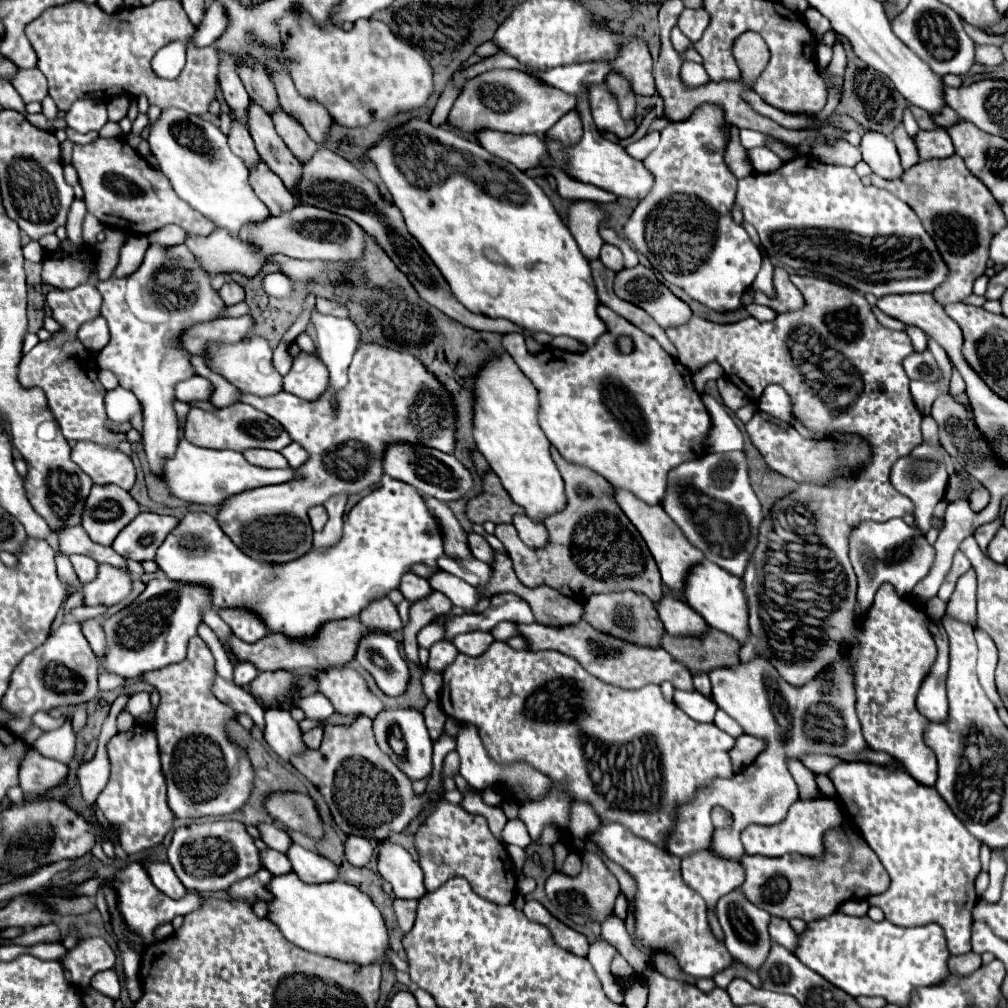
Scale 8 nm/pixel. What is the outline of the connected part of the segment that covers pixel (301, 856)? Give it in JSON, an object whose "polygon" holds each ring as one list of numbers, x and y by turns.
{"polygon":[[293,844,287,852,291,864,293,864,293,872,305,882,305,884,321,884,321,882,333,882,339,876,339,868,335,866,335,862,331,862,329,858,313,852,313,850,305,850,299,844]]}

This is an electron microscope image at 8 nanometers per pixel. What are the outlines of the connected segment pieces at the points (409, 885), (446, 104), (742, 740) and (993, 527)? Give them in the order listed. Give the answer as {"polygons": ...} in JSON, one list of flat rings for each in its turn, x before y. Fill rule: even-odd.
{"polygons":[[[389,840,381,844,379,850,379,872,393,886,397,898,419,900,427,890,423,884,423,870,411,858,411,854]],[[449,84,449,86,443,90,443,94,441,94,441,98,439,98,439,102,437,102,437,106,435,106,429,122,431,122,431,124,435,124,435,122,443,122,443,124,445,124,445,120,447,120,447,116,449,116,449,110,451,110,451,106,453,106,453,102,455,102,457,96,459,96,459,90,451,88,451,84]],[[739,736,733,750,731,750,731,762,733,762,733,770,741,772,745,768,745,764,751,764,755,760,755,756,763,750,763,742,753,738,753,736]],[[997,518,997,520,993,520,993,522,989,522,989,524,983,524,981,528,977,528,977,532,975,532,975,540,977,540,977,544,981,546,983,552,985,552,987,544,991,542,991,538,995,536,995,532,999,530,999,526,1001,526,1001,518]]]}

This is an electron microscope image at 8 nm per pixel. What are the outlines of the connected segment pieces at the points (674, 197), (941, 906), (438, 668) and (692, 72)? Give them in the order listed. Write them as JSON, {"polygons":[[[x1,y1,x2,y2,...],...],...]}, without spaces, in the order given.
{"polygons":[[[701,104,701,106,695,108,693,114,687,116,685,120,681,120,681,122,669,122,667,128,661,132,661,142,659,142,659,146,643,160,645,166,647,166,647,168,653,172,653,176,655,176,655,186,653,186,651,192,637,204,637,208,633,210,633,214,631,214,631,218,629,218,631,222,627,222,627,224,623,226,625,238,629,238,629,242,631,242,641,254,645,254,645,256,649,258,651,266,653,266,655,270,659,270,667,282,671,282,671,284,683,288,689,296,693,296,693,300,697,300,697,302,701,302,701,304,705,304,705,306,709,306,709,308,713,308,713,310,717,310,717,312,727,312,727,310,735,310,735,308,741,306,741,298,739,298,739,296,741,296,745,290,749,290,749,286,753,284,753,280,755,280,755,276,757,276,757,272,759,272,759,268,761,268,761,260,763,260,761,250,751,242,749,234,745,232,745,228,743,228,741,224,735,224,733,218,731,218,731,208,733,208,735,190,737,190,737,178,733,176,733,172,729,170,729,166,725,164,725,158,723,158,723,156,725,156,725,150,727,150,727,144,729,144,729,128,727,128,727,122,725,122,725,112,723,112,723,108,721,108,719,104]],[[843,762,829,772,845,818,861,832,891,876,887,892,867,898,897,926,935,922,945,930,949,952,969,952,971,908,977,902,975,878,981,872,981,842,967,832,935,788,913,780,905,770,871,762]],[[435,642,429,650,429,664,427,668,433,672,443,672,455,658,457,658,457,648,451,642]],[[683,62,681,66,681,80,687,88,695,88,695,86,701,86,705,82,709,82,709,76,707,72,703,70,701,64,695,64,695,62]]]}

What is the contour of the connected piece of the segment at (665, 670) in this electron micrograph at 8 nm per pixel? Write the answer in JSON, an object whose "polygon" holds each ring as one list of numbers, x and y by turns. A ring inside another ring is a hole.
{"polygon":[[581,620,577,626,565,626,565,628,547,628,543,624,521,624,521,636,529,642,531,650,561,650,563,654,569,654,581,662,581,666,591,672,593,676,615,684,619,688,641,688,645,684,661,684,669,680,673,686,681,690,693,690,693,680,689,670,673,660,663,648,641,648,629,642,623,642,619,638,607,636,603,632,597,632,593,626,589,626,585,620]]}

